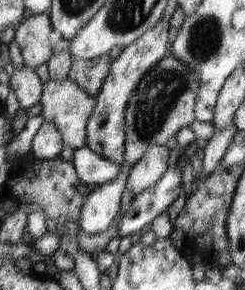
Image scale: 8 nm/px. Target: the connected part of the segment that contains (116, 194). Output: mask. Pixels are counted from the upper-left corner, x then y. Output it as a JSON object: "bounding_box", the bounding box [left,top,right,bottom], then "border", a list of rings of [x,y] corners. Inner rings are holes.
{"bounding_box":[79,183,125,234],"border":[[[102,183],[90,187],[90,193],[85,195],[80,211],[79,225],[88,234],[98,234],[113,224],[120,211],[120,200],[125,186],[121,183]]]}

